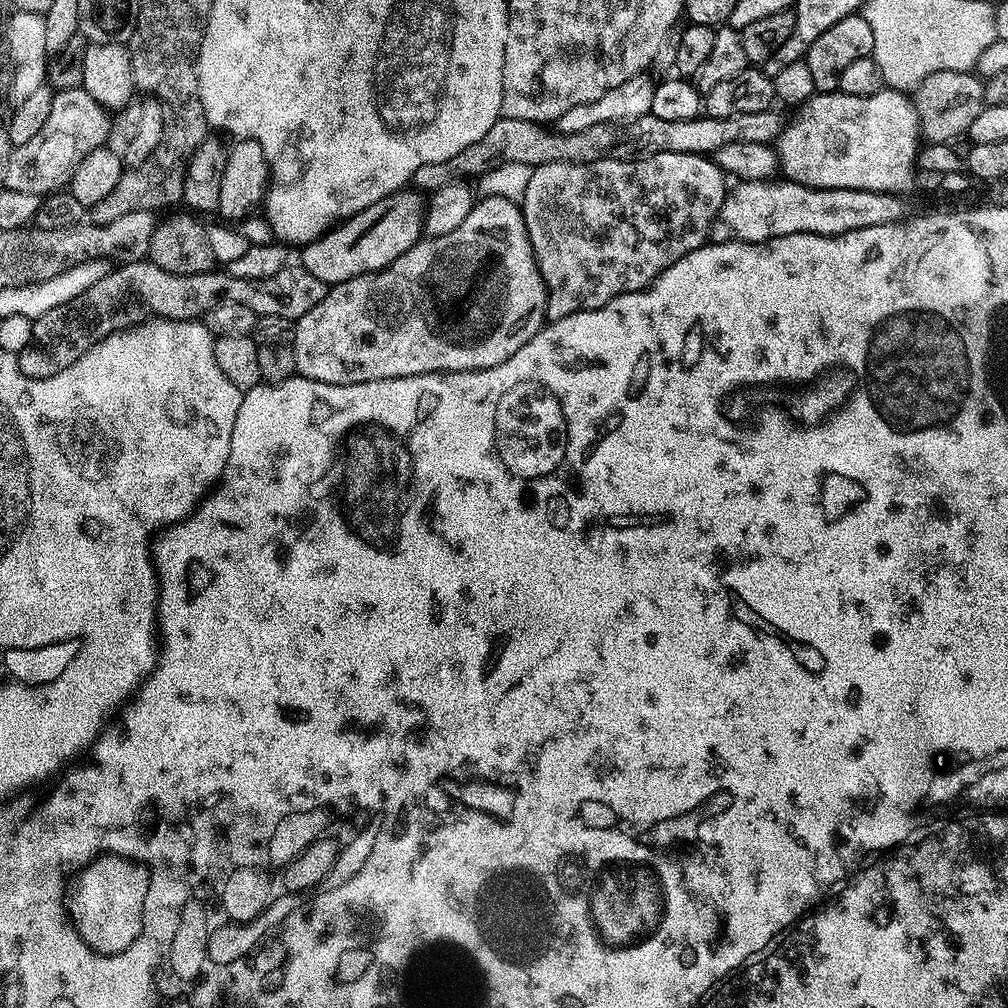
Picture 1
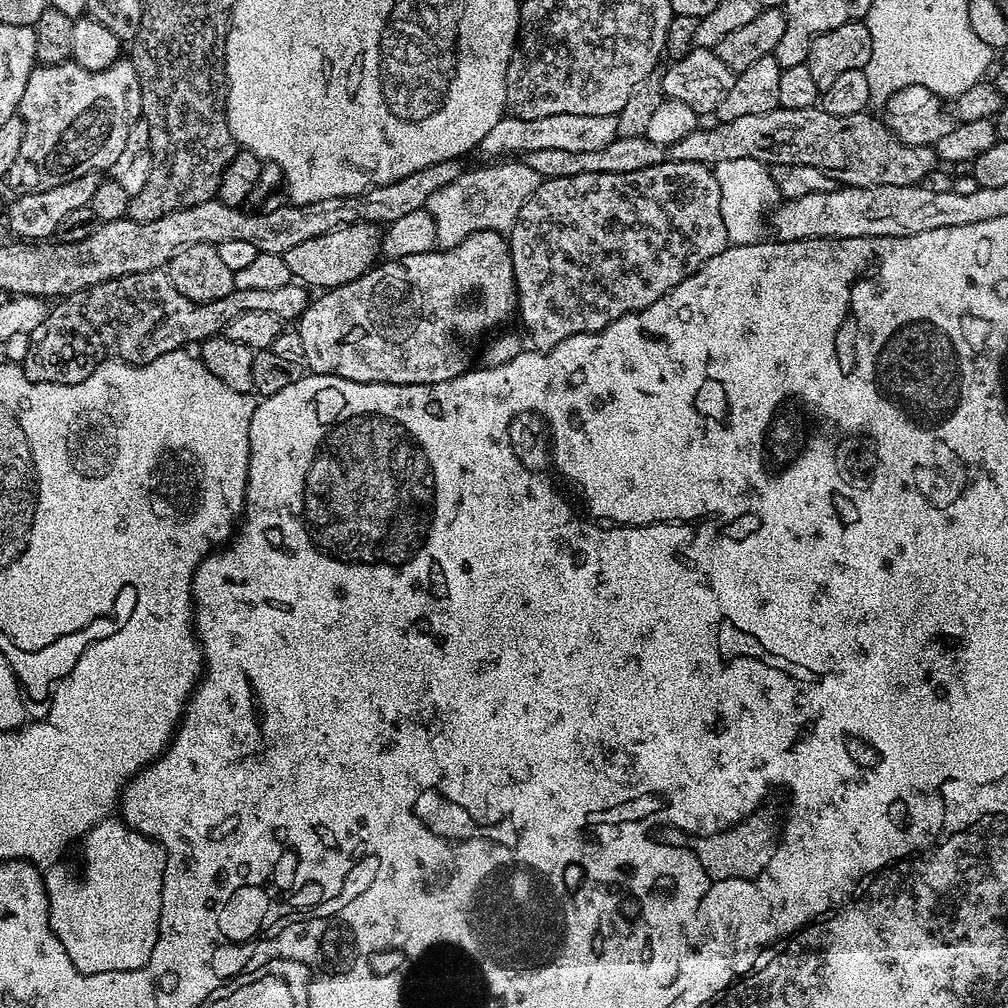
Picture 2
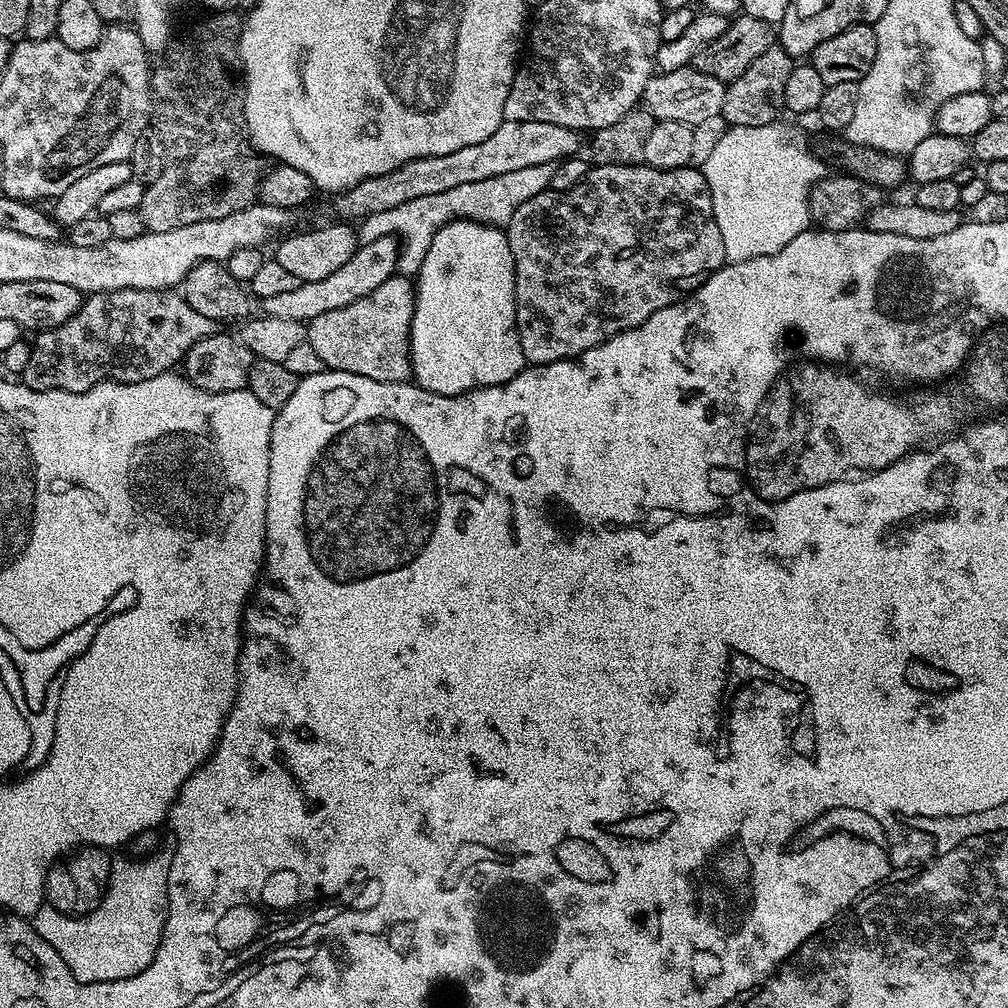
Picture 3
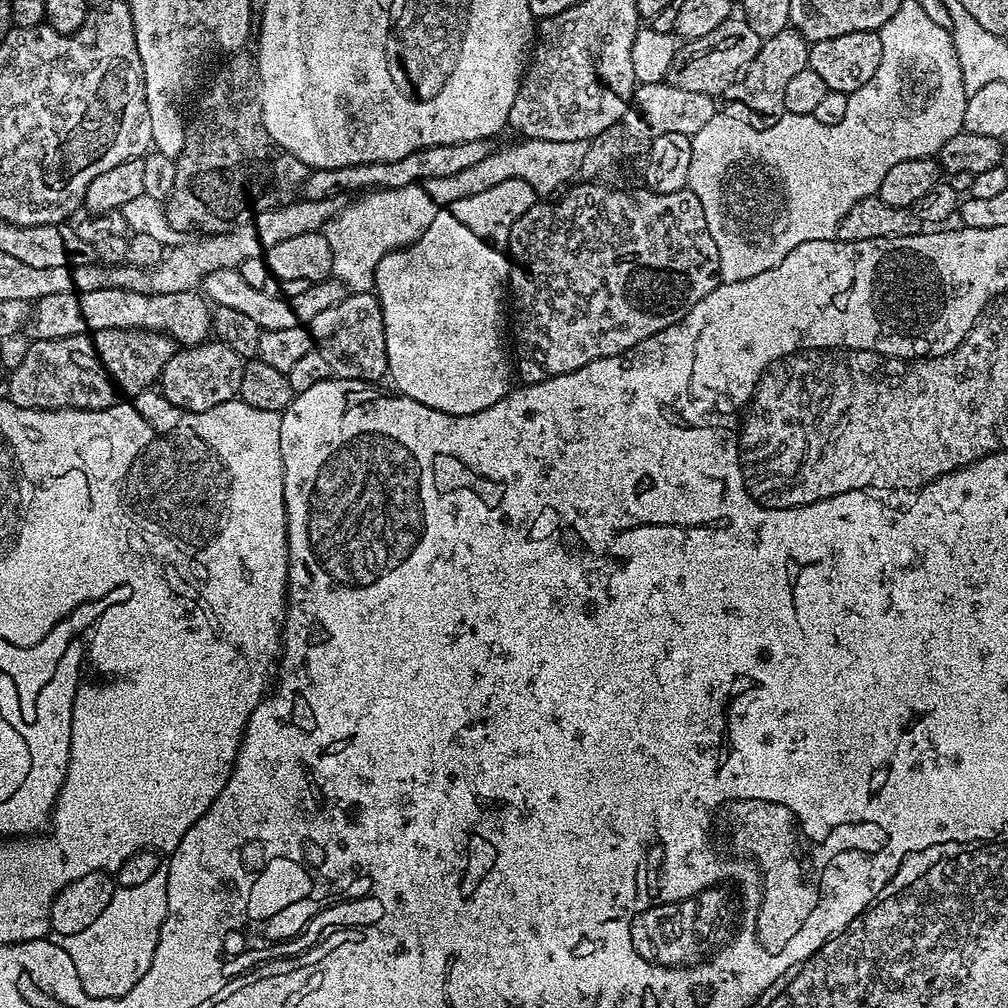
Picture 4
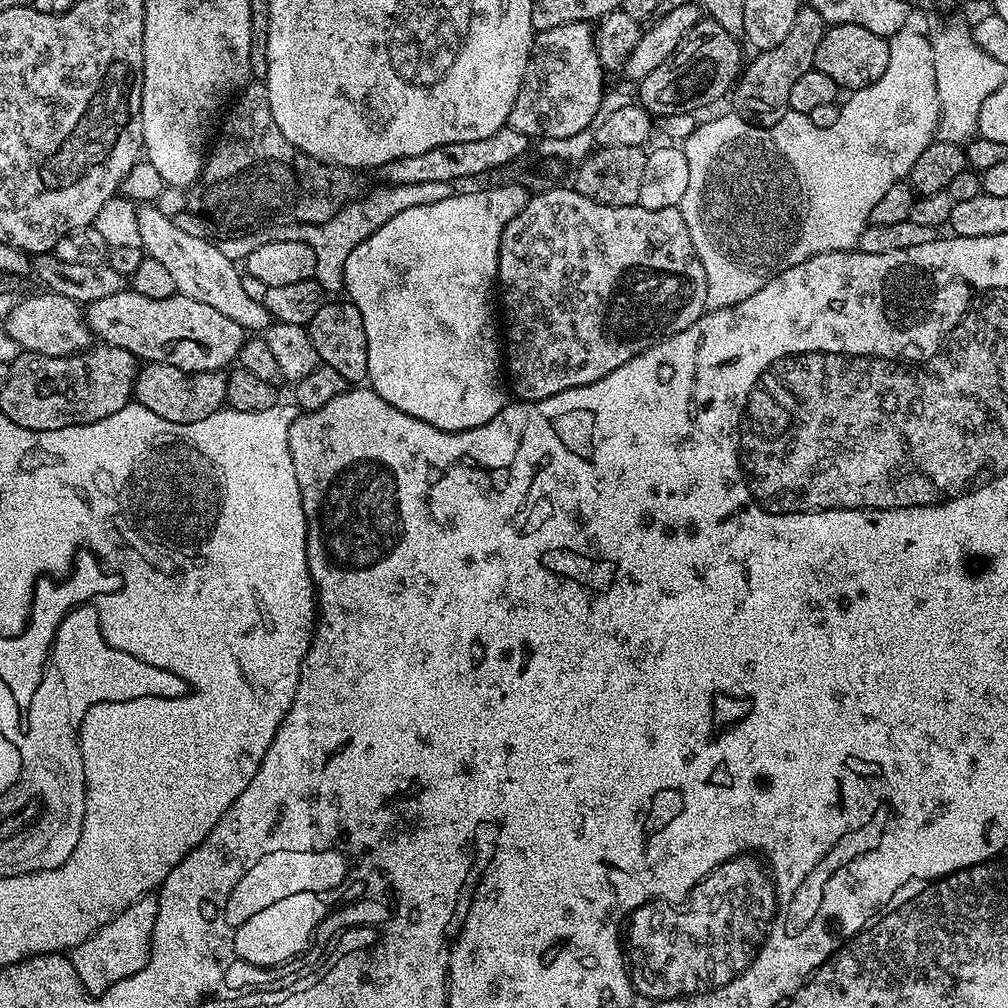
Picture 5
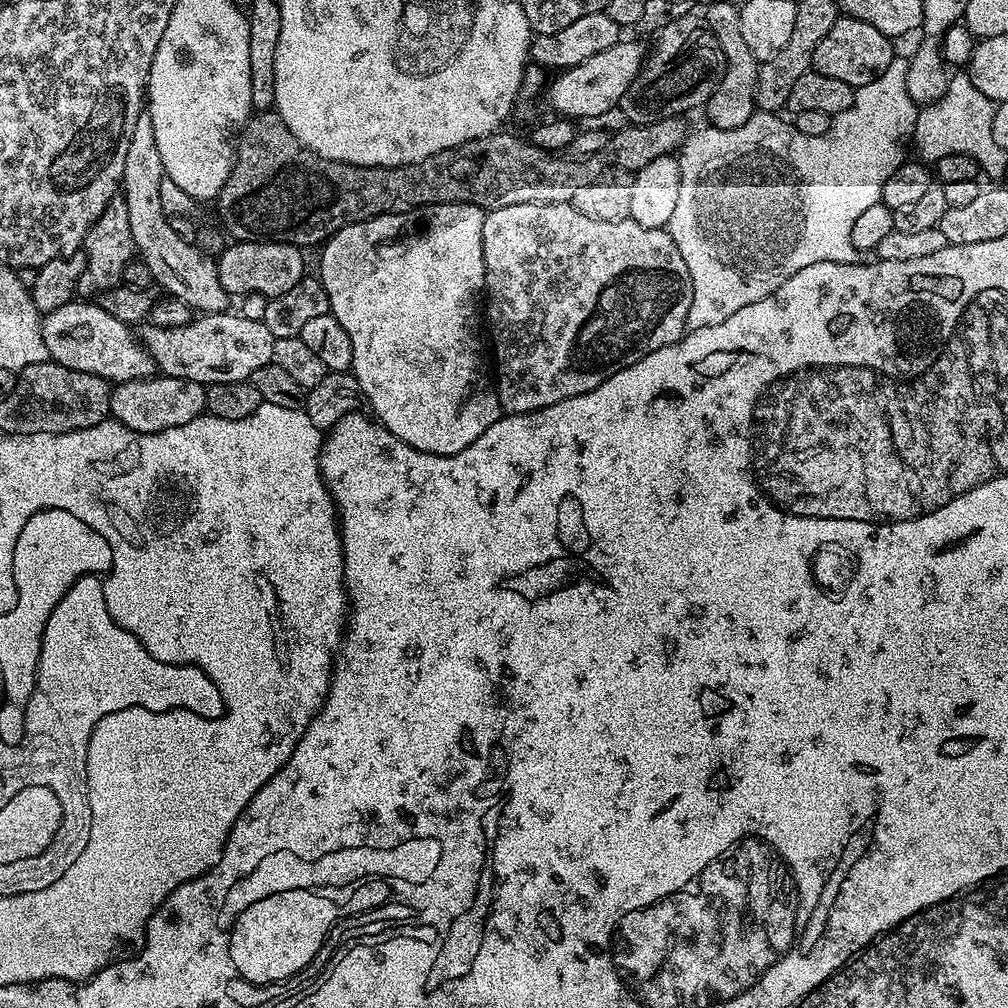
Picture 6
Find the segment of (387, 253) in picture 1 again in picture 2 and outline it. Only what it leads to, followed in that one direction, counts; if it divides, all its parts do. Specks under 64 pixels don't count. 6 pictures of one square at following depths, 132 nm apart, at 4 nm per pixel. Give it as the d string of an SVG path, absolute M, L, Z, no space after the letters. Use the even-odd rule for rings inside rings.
M361 222L342 226L330 234L322 234L318 238L309 238L307 242L294 246L294 250L285 252L283 258L286 266L290 266L290 274L299 283L312 290L327 290L342 286L346 282L354 282L354 278L366 274L369 268L377 263L381 252L381 225Z

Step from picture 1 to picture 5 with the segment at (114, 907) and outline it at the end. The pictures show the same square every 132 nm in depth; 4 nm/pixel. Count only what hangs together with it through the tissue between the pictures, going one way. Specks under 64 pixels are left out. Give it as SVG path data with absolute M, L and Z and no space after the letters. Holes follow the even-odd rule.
M144 900L144 904L136 904L132 912L124 912L120 916L120 928L104 928L96 940L88 940L80 952L76 952L76 962L73 964L74 970L78 970L78 978L82 986L88 991L89 996L101 996L114 982L130 980L134 974L138 974L144 969L144 964L152 953L152 935L154 934L154 922L158 918L158 901L152 904L152 900Z

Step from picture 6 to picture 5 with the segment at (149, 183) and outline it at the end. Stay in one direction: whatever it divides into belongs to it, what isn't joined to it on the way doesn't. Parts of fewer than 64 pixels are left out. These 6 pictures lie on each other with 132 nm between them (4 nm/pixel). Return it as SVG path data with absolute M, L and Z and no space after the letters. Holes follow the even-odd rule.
M144 206L137 211L138 230L141 231L140 248L149 256L153 256L162 266L166 266L170 278L174 278L177 293L181 296L198 298L198 302L206 302L206 306L226 314L238 326L252 334L263 333L273 323L266 306L256 297L251 296L240 285L241 269L237 261L226 258L226 254L218 251L218 246L211 239L193 238L186 234L171 215L167 216L160 206Z

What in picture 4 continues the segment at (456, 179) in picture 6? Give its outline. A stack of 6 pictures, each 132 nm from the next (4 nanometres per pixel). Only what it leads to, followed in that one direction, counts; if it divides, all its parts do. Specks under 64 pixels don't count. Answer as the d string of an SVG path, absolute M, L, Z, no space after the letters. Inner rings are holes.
M241 50L231 53L227 57L228 64L224 64L216 72L216 80L212 80L208 84L208 89L200 96L200 101L196 104L192 116L187 117L186 127L184 129L184 145L180 151L180 155L175 157L176 173L172 176L172 189L168 192L168 204L163 205L164 216L168 220L170 226L179 234L192 232L188 234L215 234L218 232L231 232L233 228L243 225L244 220L249 217L254 218L258 214L262 214L266 210L274 210L281 208L283 204L290 204L293 200L300 196L300 186L307 178L310 171L308 165L303 164L298 158L294 158L294 154L290 154L282 146L278 146L270 138L270 134L266 130L266 126L262 122L262 114L260 113L260 79L256 73L256 58L251 51Z

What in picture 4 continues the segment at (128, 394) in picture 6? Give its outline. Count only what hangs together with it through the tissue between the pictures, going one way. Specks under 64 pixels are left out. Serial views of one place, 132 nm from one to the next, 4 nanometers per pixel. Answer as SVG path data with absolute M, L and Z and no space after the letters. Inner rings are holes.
M205 342L181 347L162 366L158 391L174 406L187 412L205 412L222 406L222 402L237 399L242 386L245 357L234 354L230 346L219 342Z

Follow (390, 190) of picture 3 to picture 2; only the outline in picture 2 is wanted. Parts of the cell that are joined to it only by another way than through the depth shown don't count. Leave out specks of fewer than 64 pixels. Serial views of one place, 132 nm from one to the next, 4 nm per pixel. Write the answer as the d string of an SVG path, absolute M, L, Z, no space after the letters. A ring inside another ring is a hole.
M550 114L546 118L530 118L523 120L517 116L509 115L507 118L500 120L490 134L479 146L481 153L492 156L488 158L500 158L503 152L512 152L508 154L523 154L533 152L534 150L570 150L571 152L585 152L586 150L602 150L602 146L610 146L616 137L621 135L619 122L616 116L607 116L606 114Z

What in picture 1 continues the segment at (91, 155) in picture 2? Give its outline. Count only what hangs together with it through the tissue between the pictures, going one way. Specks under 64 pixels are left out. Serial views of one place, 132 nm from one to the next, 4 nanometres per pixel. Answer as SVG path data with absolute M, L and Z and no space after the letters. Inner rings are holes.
M82 86L57 91L52 97L52 112L42 130L38 130L34 138L30 138L30 142L13 147L6 169L4 187L10 190L22 190L22 194L34 194L39 197L61 191L71 181L74 170L80 165L82 158L109 143L114 124L112 120L108 121L108 115L110 115L109 109L98 103Z

